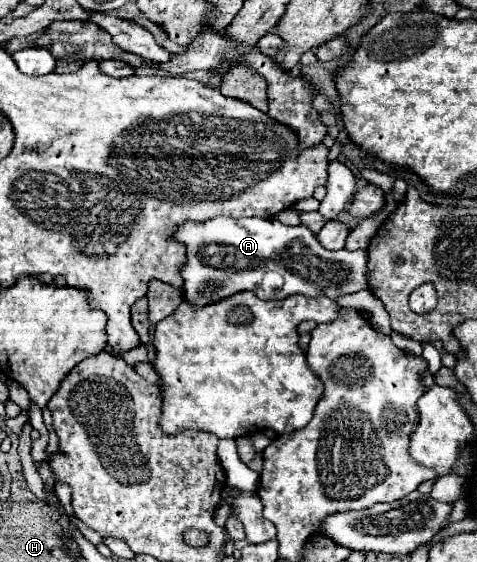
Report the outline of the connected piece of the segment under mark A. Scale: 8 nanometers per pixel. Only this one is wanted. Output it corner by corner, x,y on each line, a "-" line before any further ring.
215,217
205,223
185,223
175,231
175,239
185,243
187,247
187,263
183,267
183,291
185,299
193,305
209,305
219,299
225,299
239,291
255,291
259,299
285,299
289,295
301,293
305,297
317,297
327,295
329,299
337,299
347,293
357,293
361,289
367,289
369,283
369,267
367,267
367,251
329,251
319,241
317,235
311,233
305,225
289,227
279,223
277,219
259,219
259,217

